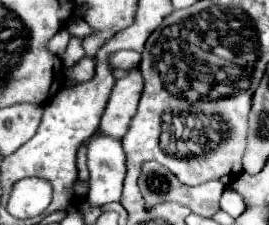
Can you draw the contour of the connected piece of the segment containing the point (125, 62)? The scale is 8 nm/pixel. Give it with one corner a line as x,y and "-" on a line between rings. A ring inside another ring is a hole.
121,50
110,56
110,65
113,68
129,70
141,61
141,54
132,50

